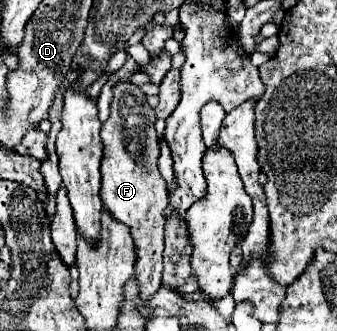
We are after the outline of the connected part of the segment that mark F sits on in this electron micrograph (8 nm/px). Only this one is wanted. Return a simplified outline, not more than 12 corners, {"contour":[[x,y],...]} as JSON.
{"contour":[[131,78],[101,128],[101,200],[131,228],[141,298],[161,286],[169,194]]}

